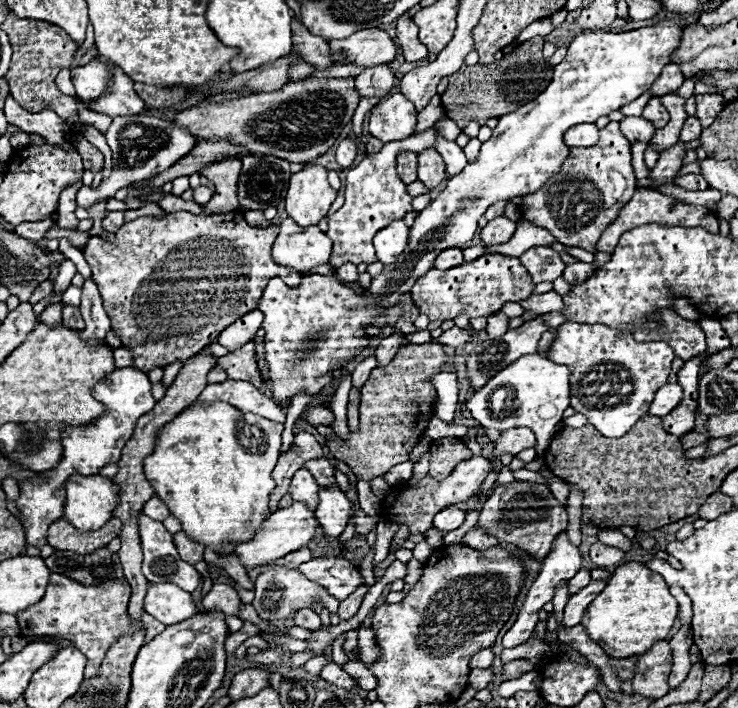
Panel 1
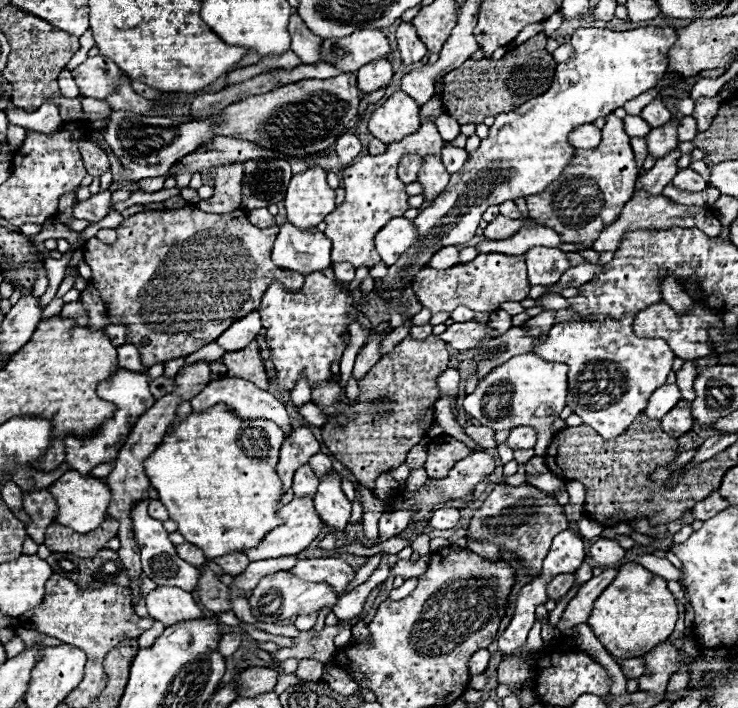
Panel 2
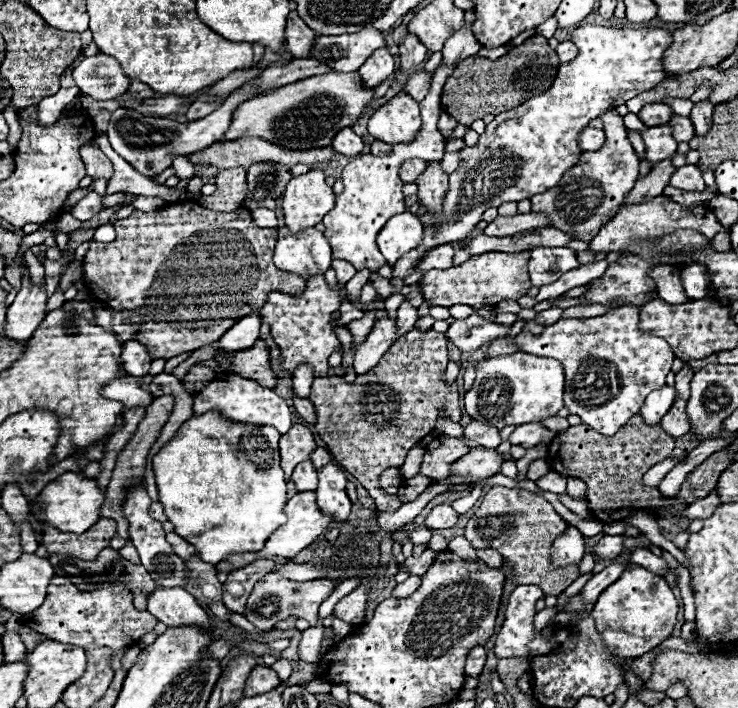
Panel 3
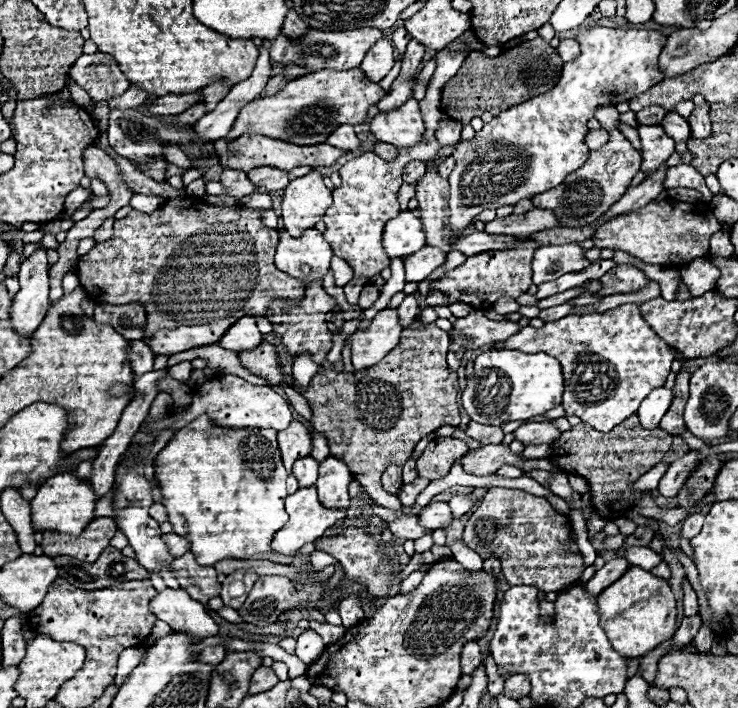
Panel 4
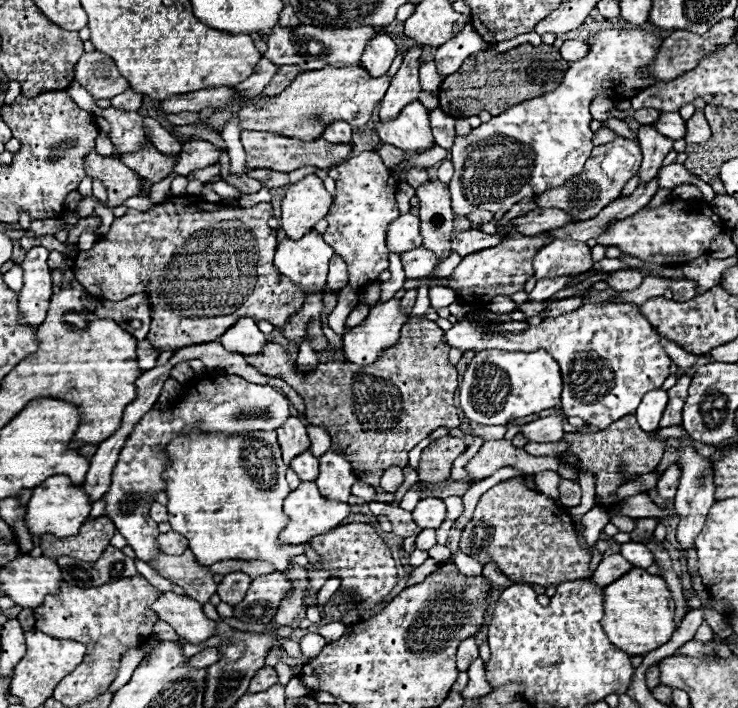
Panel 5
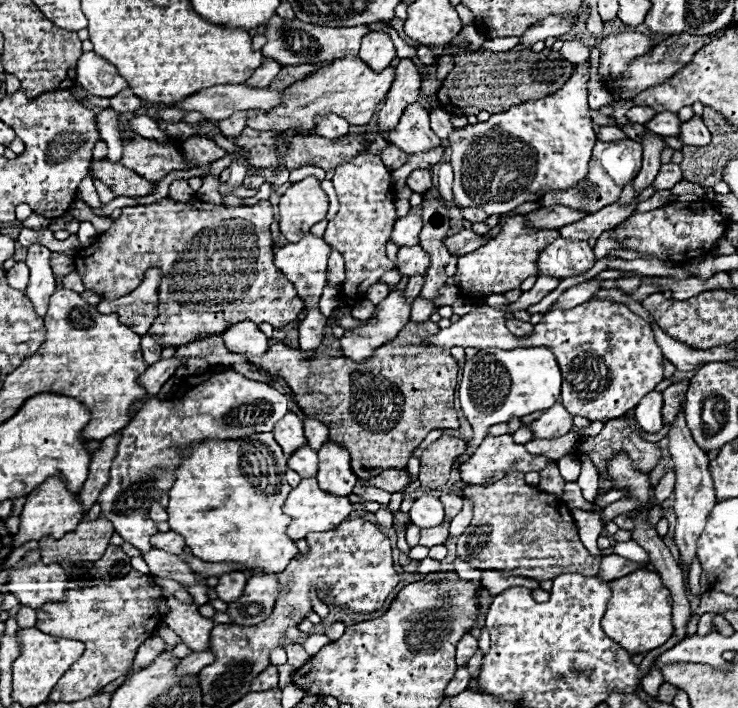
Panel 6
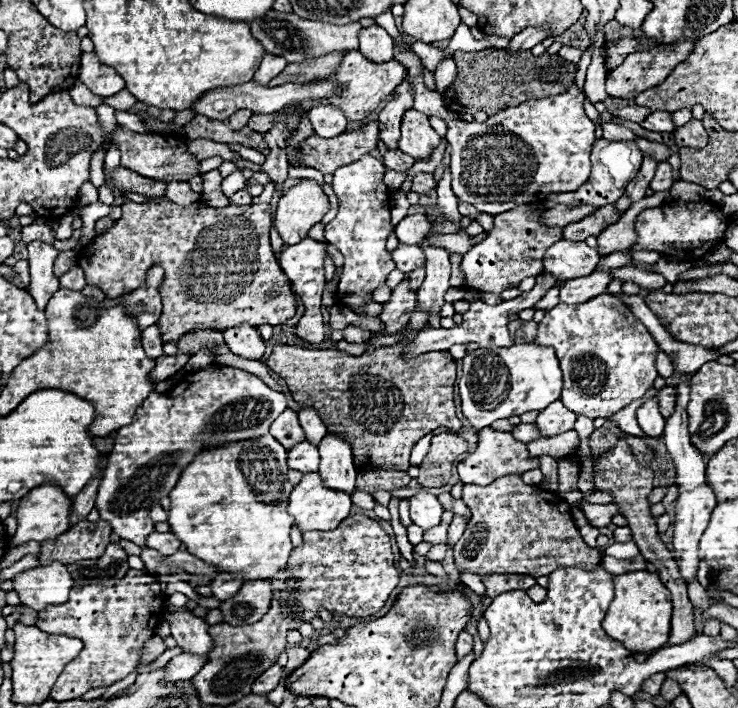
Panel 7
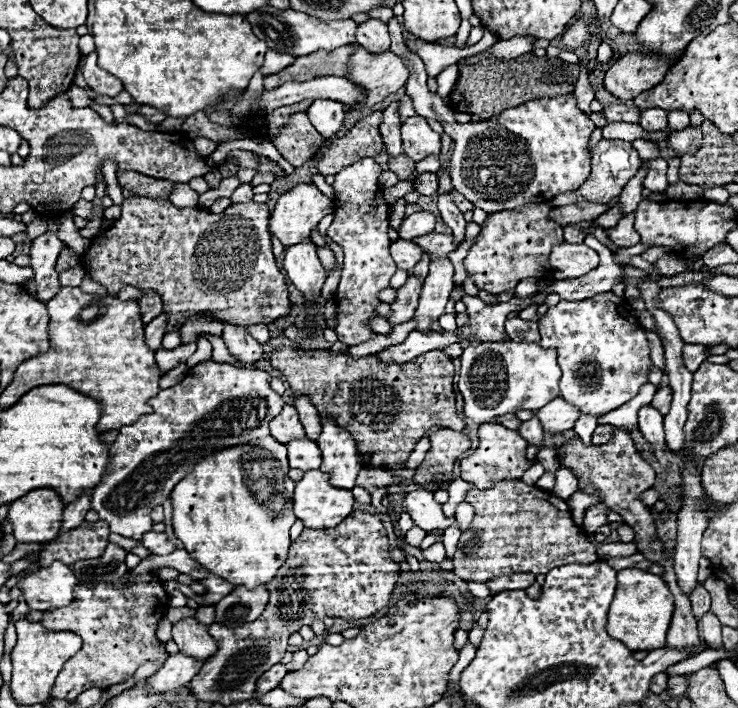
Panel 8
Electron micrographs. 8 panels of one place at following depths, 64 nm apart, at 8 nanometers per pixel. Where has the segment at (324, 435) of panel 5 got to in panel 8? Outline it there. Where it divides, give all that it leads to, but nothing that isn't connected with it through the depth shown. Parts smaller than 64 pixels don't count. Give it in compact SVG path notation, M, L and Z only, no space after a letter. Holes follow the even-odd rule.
M296 396L294 398L294 406L298 408L300 422L302 422L304 430L306 430L306 438L316 440L318 434L320 434L320 420L318 420L316 406L310 402L308 396Z

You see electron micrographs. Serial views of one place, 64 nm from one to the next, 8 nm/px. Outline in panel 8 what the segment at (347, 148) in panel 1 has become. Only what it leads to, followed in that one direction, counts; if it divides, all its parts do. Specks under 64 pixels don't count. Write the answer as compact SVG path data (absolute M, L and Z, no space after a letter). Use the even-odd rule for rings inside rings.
M318 98L308 108L308 116L310 116L310 122L314 124L314 128L318 128L318 132L324 138L330 138L344 124L344 106L338 104L336 100Z

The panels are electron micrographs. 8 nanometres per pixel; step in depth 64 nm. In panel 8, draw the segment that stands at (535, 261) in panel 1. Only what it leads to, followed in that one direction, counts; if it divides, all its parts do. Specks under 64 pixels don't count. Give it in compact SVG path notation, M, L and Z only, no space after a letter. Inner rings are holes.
M558 244L550 254L550 266L554 268L552 276L556 280L578 278L598 266L596 250L588 248L586 244Z

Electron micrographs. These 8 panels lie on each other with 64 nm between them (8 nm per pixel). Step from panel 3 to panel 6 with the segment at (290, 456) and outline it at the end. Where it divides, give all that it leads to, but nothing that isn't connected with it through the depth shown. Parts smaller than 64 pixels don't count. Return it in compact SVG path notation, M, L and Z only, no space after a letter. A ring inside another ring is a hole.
M288 412L282 420L278 420L278 424L274 424L272 432L274 432L276 442L282 446L286 458L290 458L290 454L294 450L298 450L302 444L306 444L302 420L294 412Z

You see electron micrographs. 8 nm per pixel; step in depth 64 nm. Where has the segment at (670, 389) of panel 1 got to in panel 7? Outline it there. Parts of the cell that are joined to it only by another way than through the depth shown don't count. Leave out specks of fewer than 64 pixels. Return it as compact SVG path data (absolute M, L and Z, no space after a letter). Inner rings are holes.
M656 398L646 400L646 402L638 408L638 424L640 424L640 428L644 430L646 436L650 436L650 438L662 438L664 416L658 412Z

